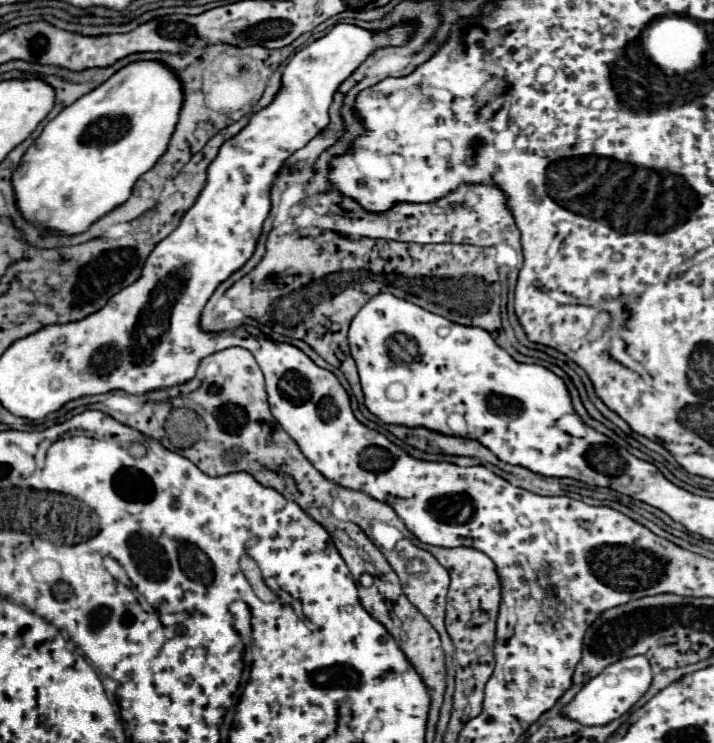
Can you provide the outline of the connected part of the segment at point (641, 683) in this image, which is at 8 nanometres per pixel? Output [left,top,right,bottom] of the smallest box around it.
[563,655,653,725]

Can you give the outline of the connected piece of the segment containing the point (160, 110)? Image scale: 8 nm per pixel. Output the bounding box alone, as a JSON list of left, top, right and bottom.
[13,61,183,235]

